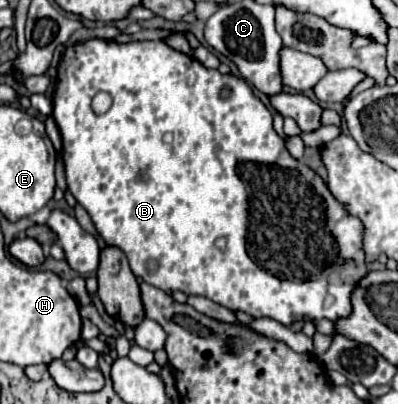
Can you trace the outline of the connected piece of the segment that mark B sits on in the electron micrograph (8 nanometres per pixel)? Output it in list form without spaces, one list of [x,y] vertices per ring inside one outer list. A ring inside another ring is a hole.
[[[88,39],[76,45],[68,45],[66,51],[62,53],[52,105],[54,105],[52,117],[62,135],[62,159],[64,159],[68,189],[76,197],[76,201],[88,211],[104,243],[114,245],[126,253],[130,261],[130,269],[136,277],[168,293],[178,289],[184,291],[186,295],[202,295],[212,299],[214,303],[224,305],[230,311],[240,309],[258,319],[270,317],[280,321],[282,325],[290,325],[300,319],[312,321],[322,317],[334,321],[340,317],[348,317],[352,313],[350,295],[358,285],[360,277],[364,277],[368,271],[364,251],[362,251],[362,231],[364,231],[362,223],[356,217],[352,217],[334,199],[326,183],[312,169],[308,169],[288,153],[284,139],[272,127],[270,109],[252,93],[250,85],[244,79],[234,75],[222,75],[218,69],[208,69],[194,57],[174,51],[172,47],[166,45],[166,41],[118,43],[108,39]],[[224,87],[230,89],[228,97],[220,95]],[[98,91],[110,93],[114,101],[104,115],[96,115],[90,107],[90,101]],[[220,235],[228,237],[224,249],[214,245],[214,239]],[[148,261],[156,261],[158,267],[154,271],[148,271],[146,267]]]

